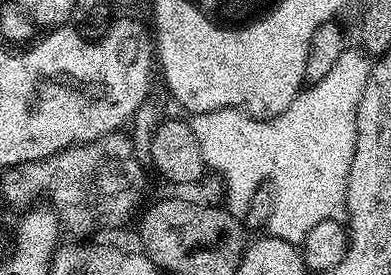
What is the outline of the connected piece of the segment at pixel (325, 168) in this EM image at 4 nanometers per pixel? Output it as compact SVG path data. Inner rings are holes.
M344 47L341 58L333 62L333 70L304 87L294 102L271 120L258 120L235 108L196 112L190 117L204 165L227 183L227 211L246 217L259 183L268 180L271 183L271 213L265 228L268 236L299 246L317 222L343 222L346 216L348 219L347 179L357 142L357 106L373 63L368 53L355 48Z

